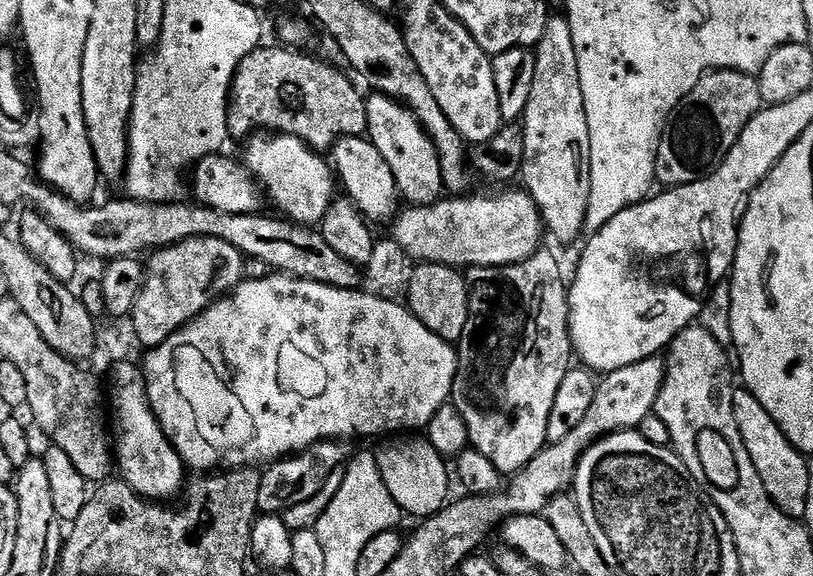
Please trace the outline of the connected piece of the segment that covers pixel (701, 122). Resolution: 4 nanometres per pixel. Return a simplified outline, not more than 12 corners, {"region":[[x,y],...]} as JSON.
{"region":[[748,70],[710,72],[674,120],[678,159],[711,170],[766,104]]}

